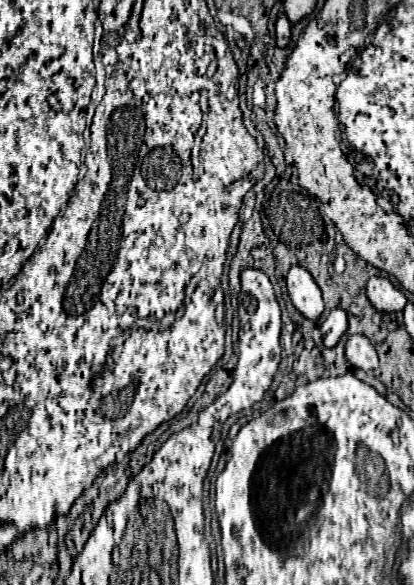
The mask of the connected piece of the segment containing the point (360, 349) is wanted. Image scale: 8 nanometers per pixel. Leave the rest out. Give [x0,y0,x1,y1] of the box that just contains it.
[346,335,378,371]

